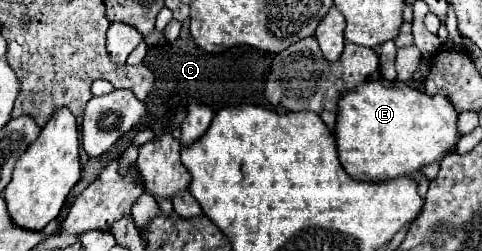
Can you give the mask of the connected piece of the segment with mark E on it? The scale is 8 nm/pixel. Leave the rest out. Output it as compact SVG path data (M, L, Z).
M367 80L367 84L359 84L355 92L343 92L343 96L339 98L337 124L333 130L339 162L345 172L355 180L383 182L387 178L407 176L429 162L441 160L447 152L455 148L457 140L461 138L457 132L457 116L459 114L445 96L427 96L399 82Z

